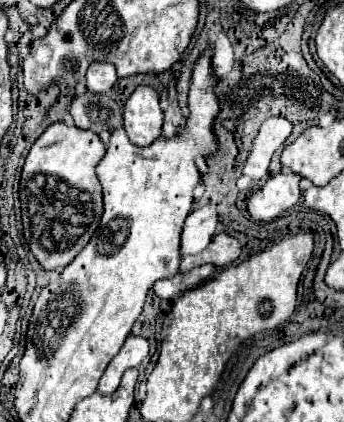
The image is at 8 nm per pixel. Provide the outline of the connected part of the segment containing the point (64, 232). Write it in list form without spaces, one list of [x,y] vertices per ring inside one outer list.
[[[64,121],[52,123],[32,145],[20,179],[22,225],[24,225],[24,237],[30,245],[30,251],[44,269],[62,271],[86,247],[92,233],[98,229],[104,203],[102,203],[100,181],[96,175],[96,165],[102,161],[104,153],[106,153],[106,147],[96,133],[78,129],[74,125],[66,125]]]

